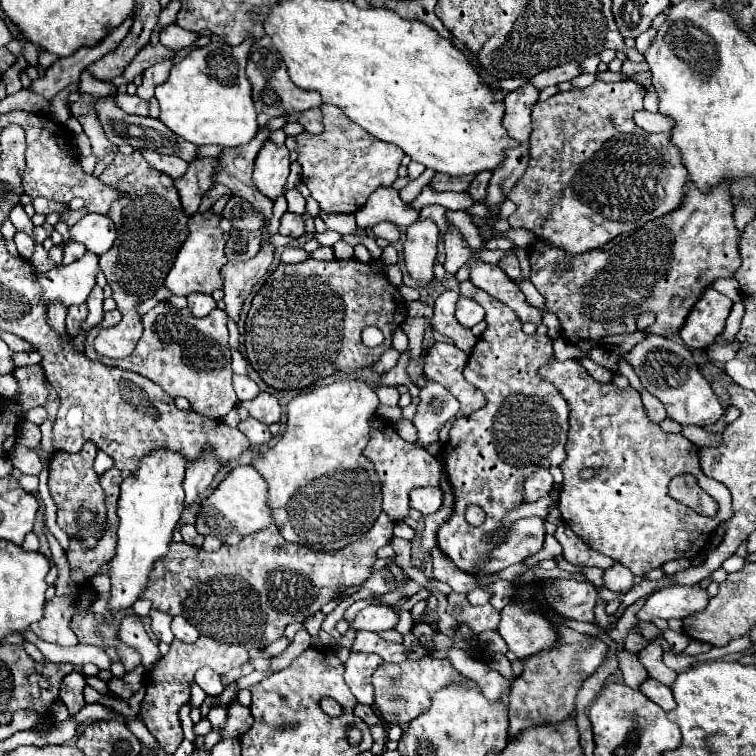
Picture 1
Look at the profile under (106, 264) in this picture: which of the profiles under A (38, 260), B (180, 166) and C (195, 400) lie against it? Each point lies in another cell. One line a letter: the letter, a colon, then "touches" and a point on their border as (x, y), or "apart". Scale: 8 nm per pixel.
A: apart
B: touches (153, 167)
C: touches (137, 340)

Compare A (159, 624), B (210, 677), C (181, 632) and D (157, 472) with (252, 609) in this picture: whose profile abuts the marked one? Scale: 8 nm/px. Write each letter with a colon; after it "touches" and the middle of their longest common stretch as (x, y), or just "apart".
A: touches (163, 611)
B: apart
C: touches (188, 622)
D: touches (151, 568)

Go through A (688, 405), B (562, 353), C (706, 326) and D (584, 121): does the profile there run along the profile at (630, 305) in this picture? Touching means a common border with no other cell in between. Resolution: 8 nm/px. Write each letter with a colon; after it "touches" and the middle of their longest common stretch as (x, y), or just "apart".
A: touches (658, 335)
B: touches (573, 344)
C: touches (693, 306)
D: touches (566, 251)

